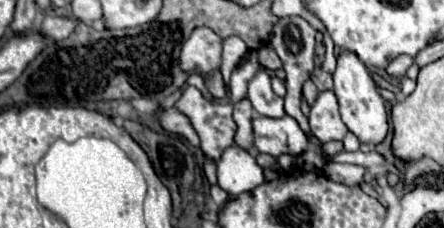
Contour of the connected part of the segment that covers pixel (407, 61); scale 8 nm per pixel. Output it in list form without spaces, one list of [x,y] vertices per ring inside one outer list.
[[[400,55],[393,59],[386,68],[388,75],[392,77],[404,77],[406,71],[412,66],[413,59],[408,55]]]

